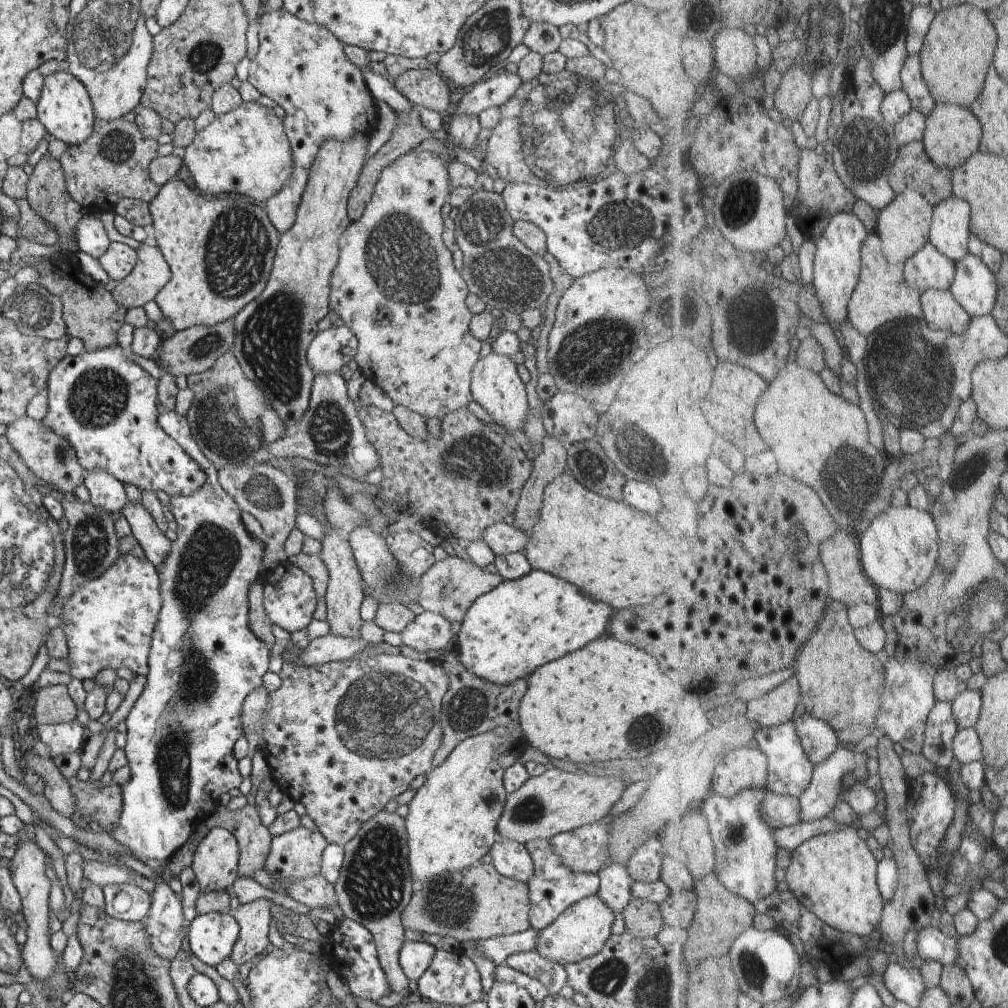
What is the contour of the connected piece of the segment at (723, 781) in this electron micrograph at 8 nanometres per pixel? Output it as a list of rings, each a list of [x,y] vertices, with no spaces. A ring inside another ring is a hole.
[[[742,747],[723,759],[714,774],[714,793],[735,797],[746,789],[769,788],[770,757],[762,749]]]

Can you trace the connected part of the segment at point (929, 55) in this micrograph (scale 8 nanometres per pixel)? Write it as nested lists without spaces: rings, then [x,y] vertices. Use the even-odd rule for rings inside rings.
[[[972,3],[944,8],[934,21],[922,52],[923,71],[936,100],[972,108],[987,87],[1000,43],[998,27],[989,11]]]

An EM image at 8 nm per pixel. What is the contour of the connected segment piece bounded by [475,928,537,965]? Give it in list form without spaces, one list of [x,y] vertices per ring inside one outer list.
[[[530,928],[521,933],[480,939],[475,942],[475,949],[495,965],[499,965],[504,964],[513,954],[534,951],[536,943],[537,930]]]

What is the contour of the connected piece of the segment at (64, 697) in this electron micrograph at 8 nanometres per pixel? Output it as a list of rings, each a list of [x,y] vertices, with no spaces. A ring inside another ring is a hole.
[[[48,685],[36,689],[33,724],[63,723],[76,719],[77,704],[66,685]]]

